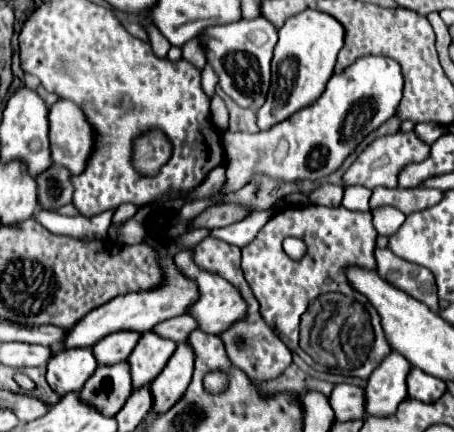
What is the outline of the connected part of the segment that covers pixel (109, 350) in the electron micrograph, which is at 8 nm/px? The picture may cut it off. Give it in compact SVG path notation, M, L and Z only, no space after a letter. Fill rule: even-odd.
M120 330L120 332L112 332L108 336L104 336L100 342L94 344L94 356L98 360L98 364L118 364L124 362L130 352L134 350L136 342L140 340L138 332L132 330Z

